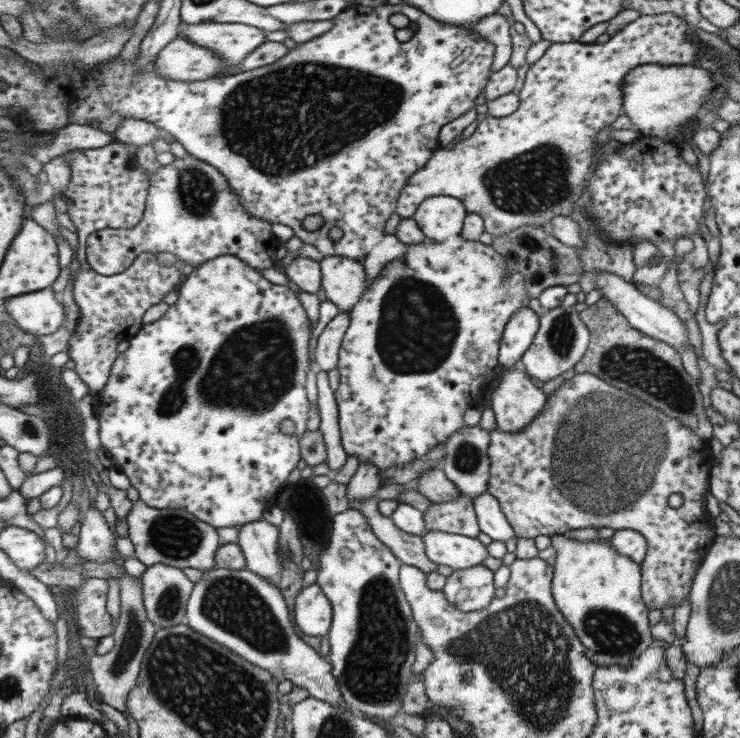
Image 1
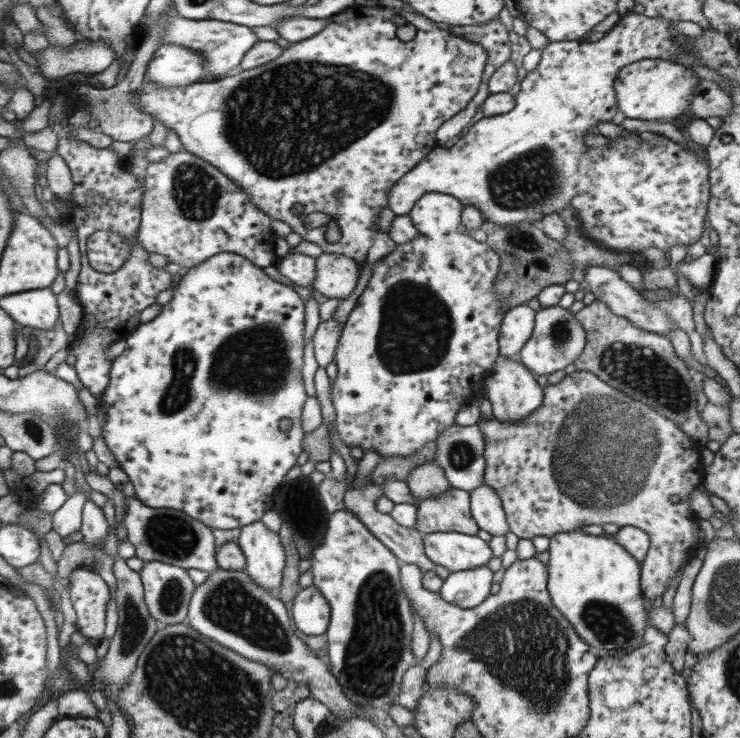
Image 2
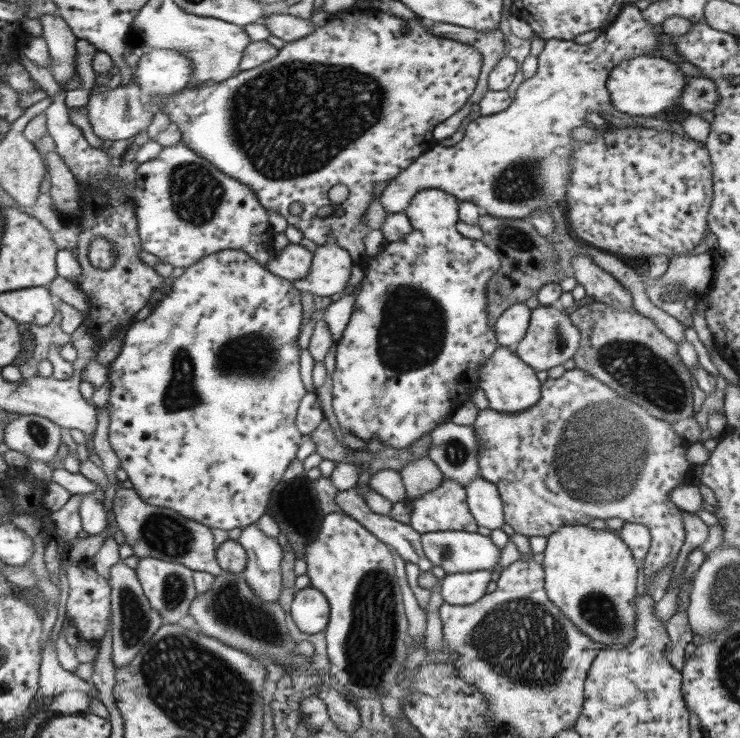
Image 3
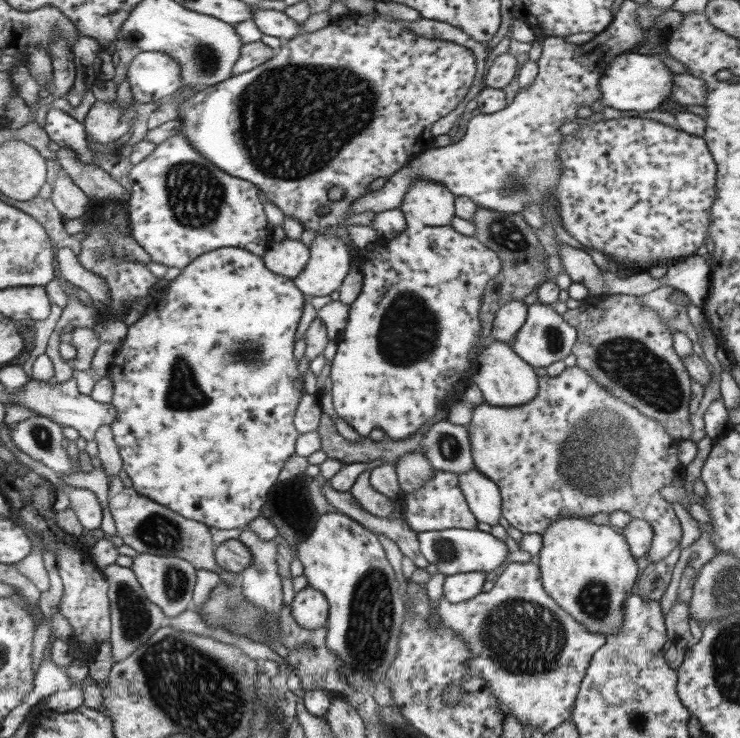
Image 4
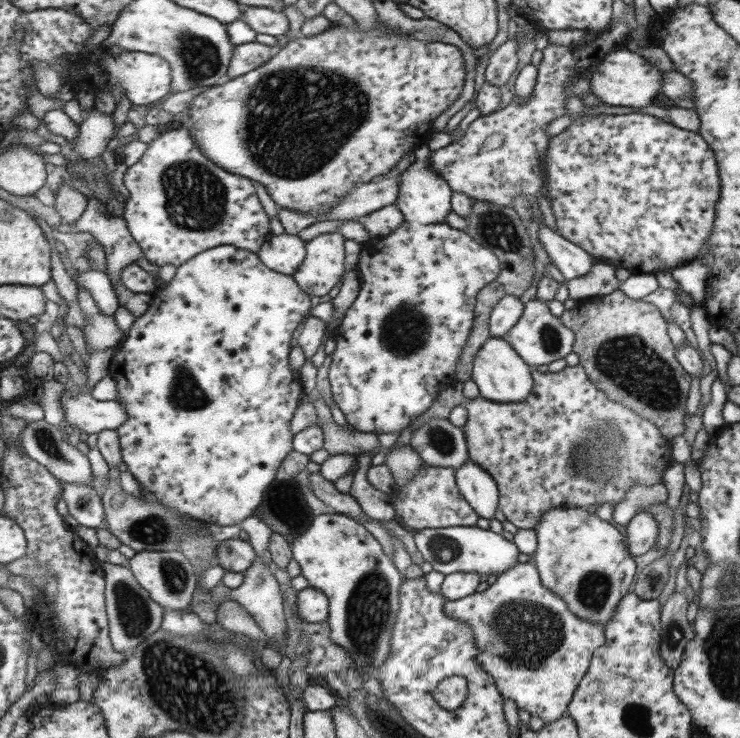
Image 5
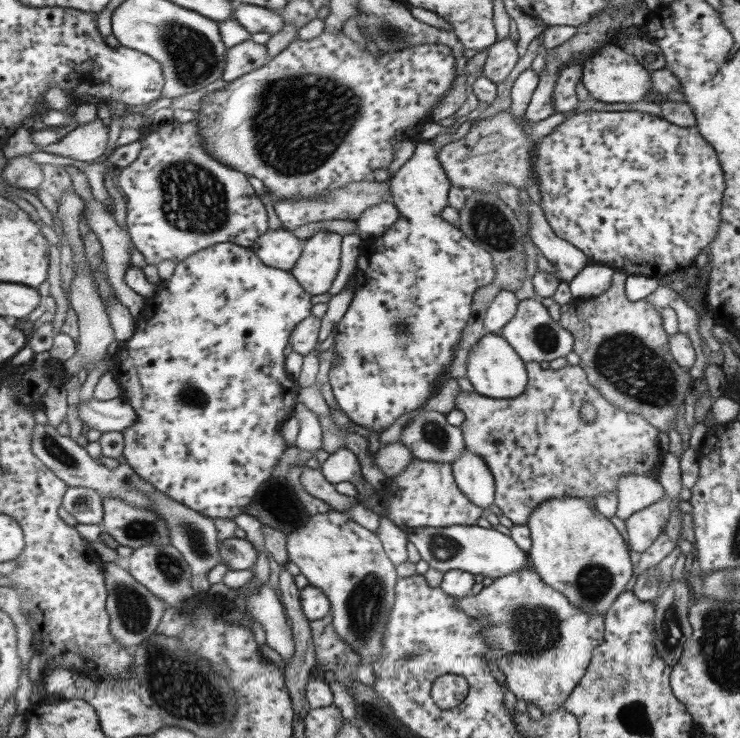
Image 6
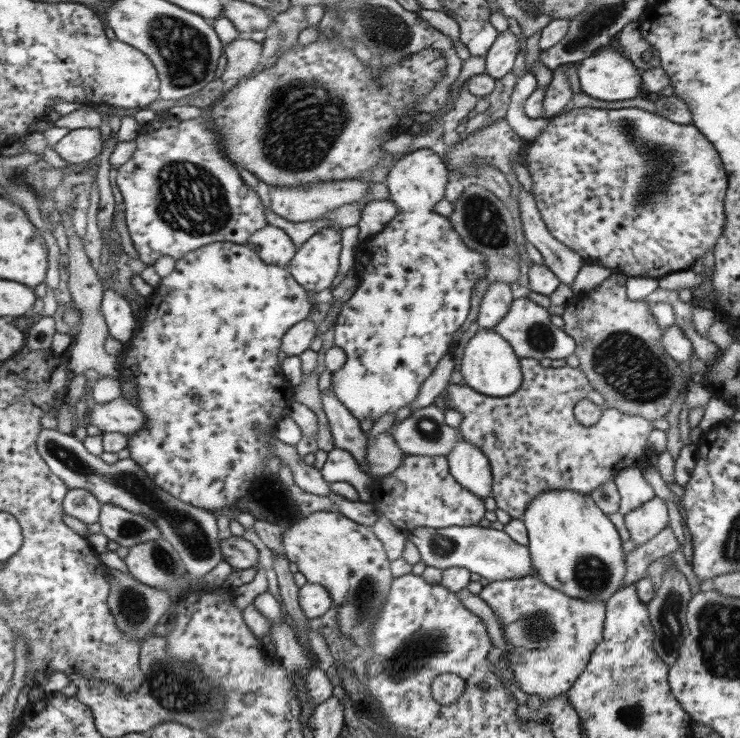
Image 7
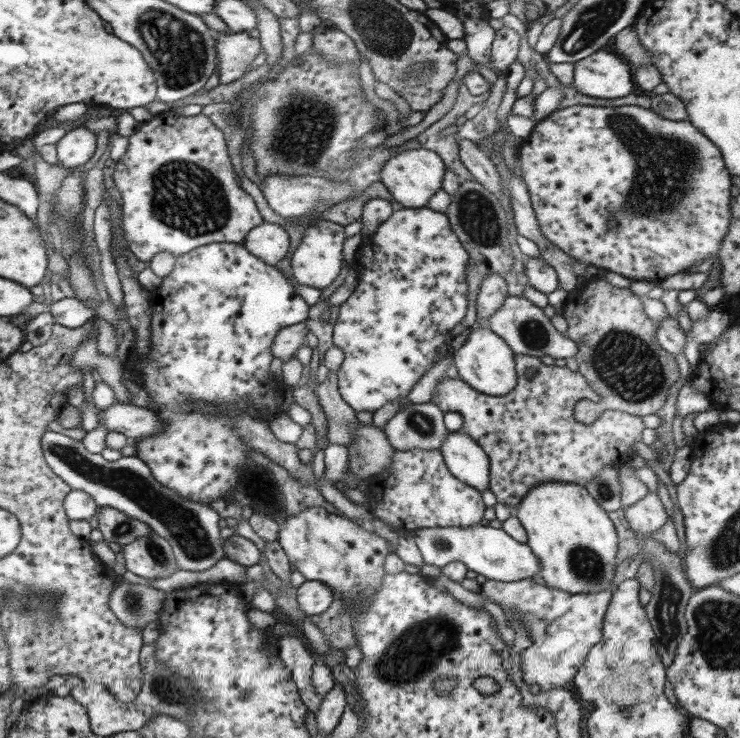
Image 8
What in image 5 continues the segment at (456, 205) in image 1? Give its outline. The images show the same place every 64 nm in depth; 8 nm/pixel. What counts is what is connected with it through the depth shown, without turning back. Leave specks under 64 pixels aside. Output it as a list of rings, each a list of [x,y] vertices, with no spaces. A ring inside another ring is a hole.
[[[427,144],[414,150],[414,161],[399,174],[399,188],[394,205],[402,214],[403,220],[411,225],[422,223],[445,223],[445,216],[451,210],[451,191],[441,176],[437,176],[427,164],[427,155],[431,150]]]

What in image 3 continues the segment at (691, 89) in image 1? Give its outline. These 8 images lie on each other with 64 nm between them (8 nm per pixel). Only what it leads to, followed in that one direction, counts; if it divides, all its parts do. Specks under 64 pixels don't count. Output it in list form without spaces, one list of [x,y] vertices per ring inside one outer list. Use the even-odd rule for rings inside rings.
[[[649,55],[635,56],[619,62],[611,69],[605,87],[609,91],[611,105],[621,116],[650,116],[665,118],[671,114],[673,107],[679,106],[681,90],[685,88],[687,77],[679,70],[675,63],[662,57]]]

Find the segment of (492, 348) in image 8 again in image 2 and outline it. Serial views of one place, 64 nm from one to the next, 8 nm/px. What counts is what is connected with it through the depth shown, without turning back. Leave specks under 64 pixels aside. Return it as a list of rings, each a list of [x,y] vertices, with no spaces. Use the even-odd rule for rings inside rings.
[[[499,354],[494,360],[490,374],[486,375],[482,393],[491,404],[492,416],[499,422],[517,422],[529,416],[541,404],[543,393],[539,384],[533,380],[532,373],[523,364],[511,359],[503,359]]]

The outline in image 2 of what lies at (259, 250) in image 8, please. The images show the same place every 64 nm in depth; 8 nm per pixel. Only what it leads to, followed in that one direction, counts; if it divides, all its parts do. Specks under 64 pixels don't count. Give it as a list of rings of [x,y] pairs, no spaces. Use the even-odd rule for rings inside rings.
[[[287,252],[284,257],[279,257],[273,263],[277,273],[285,276],[295,287],[311,290],[311,284],[315,280],[315,259],[313,257],[297,253]]]

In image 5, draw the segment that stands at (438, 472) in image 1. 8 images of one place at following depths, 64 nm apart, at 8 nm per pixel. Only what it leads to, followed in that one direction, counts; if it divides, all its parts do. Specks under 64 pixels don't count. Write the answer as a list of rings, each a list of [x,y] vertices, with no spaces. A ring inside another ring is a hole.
[[[403,446],[389,450],[382,465],[398,486],[405,486],[407,480],[415,478],[415,474],[419,472],[422,464],[419,454],[409,446]]]

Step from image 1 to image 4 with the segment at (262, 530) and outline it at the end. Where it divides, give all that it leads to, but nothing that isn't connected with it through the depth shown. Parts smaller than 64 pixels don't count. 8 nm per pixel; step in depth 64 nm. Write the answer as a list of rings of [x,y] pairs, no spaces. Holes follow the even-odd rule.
[[[242,528],[236,538],[247,546],[251,561],[240,573],[241,596],[271,615],[280,614],[282,587],[278,566],[275,563],[275,543],[257,537],[257,533]]]

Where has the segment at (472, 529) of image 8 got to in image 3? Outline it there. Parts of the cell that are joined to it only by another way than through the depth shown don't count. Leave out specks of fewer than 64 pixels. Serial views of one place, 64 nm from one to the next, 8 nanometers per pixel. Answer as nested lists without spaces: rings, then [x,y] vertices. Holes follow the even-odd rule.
[[[446,530],[419,534],[423,554],[433,566],[440,566],[445,574],[471,572],[473,570],[491,570],[499,562],[499,549],[489,536],[465,530]]]

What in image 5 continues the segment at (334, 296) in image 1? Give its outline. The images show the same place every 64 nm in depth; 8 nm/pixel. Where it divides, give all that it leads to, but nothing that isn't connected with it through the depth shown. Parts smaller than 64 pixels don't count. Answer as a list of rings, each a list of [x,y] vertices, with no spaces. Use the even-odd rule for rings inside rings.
[[[339,232],[323,233],[305,243],[305,258],[292,277],[311,296],[325,296],[343,276],[344,238]]]

